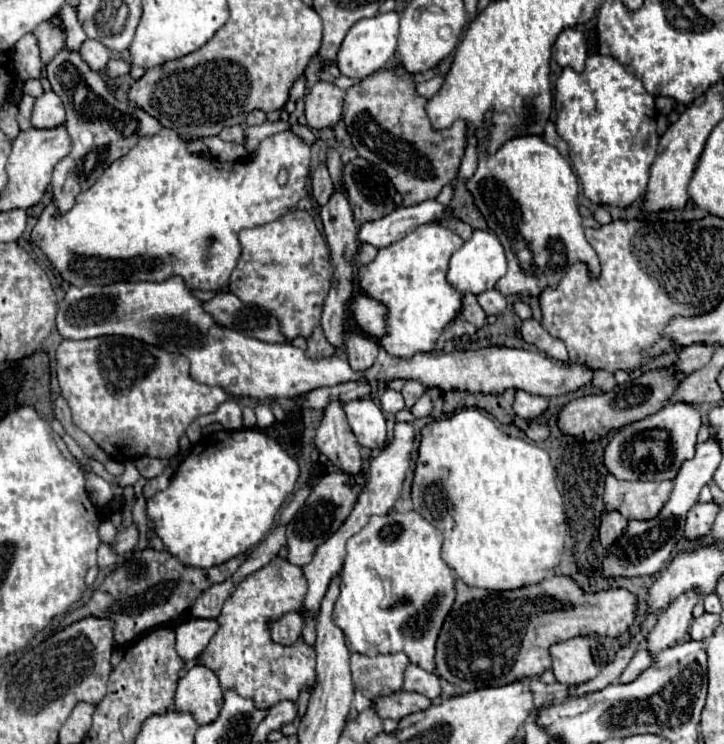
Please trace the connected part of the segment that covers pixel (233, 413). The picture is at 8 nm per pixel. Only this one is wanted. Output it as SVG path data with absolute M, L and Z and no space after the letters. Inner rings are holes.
M224 402L218 408L218 412L201 416L196 420L200 422L202 428L213 422L220 422L228 431L240 430L243 428L242 407L238 406L236 402Z

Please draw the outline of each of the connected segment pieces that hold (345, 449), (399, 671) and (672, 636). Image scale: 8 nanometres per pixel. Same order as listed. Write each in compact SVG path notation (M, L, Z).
M330 402L324 408L322 424L316 432L316 446L342 472L356 474L362 470L360 444L344 414L344 402Z
M352 654L352 682L368 700L378 696L390 696L402 690L404 670L410 664L406 654L386 654L386 656L362 656Z
M686 592L678 596L670 608L658 618L658 624L654 630L646 636L646 648L652 656L660 654L660 650L676 646L688 632L688 626L692 624L692 608L700 602L700 596L696 592Z

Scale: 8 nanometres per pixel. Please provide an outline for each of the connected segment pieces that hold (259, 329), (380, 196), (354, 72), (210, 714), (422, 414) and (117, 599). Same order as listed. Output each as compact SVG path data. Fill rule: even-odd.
M232 292L218 294L210 302L204 302L204 308L214 316L220 326L232 328L240 334L264 340L264 342L286 342L280 322L260 306L244 304Z
M356 158L344 164L342 178L358 228L364 226L364 222L380 220L396 210L396 188L380 166L364 158Z
M396 12L376 14L374 18L364 18L348 30L342 42L342 48L338 52L336 66L340 68L344 76L366 78L390 62L390 58L396 52L396 44L398 44L398 14Z
M194 666L186 672L184 678L180 678L174 700L174 710L192 714L198 726L204 726L214 722L220 712L222 688L212 670L206 666Z
M422 394L420 400L412 408L412 414L418 418L426 418L430 416L430 412L432 412L432 398L428 398L428 394Z
M152 548L144 552L136 552L132 558L126 560L126 566L120 566L110 574L100 588L92 594L88 604L74 610L70 616L66 616L56 630L64 628L66 624L72 624L84 616L100 616L100 618L112 618L116 622L114 628L114 642L116 646L124 646L134 642L138 636L142 636L150 628L158 628L178 616L182 616L190 606L194 606L196 598L210 586L226 582L232 578L232 574L240 568L240 564L248 560L248 554L236 556L220 566L212 568L194 568L184 566L176 556L162 550L156 552ZM160 564L162 564L162 586L160 586Z

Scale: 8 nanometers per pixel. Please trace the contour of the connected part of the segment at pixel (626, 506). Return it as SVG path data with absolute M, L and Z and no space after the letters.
M612 474L606 476L604 488L604 504L606 510L616 510L630 520L652 520L672 494L674 482L624 482L614 478Z

